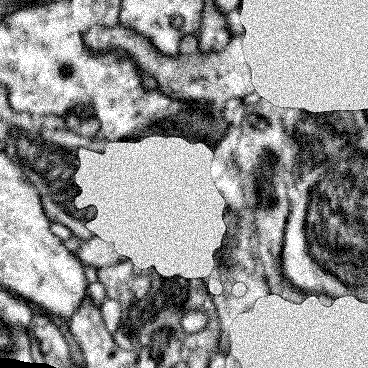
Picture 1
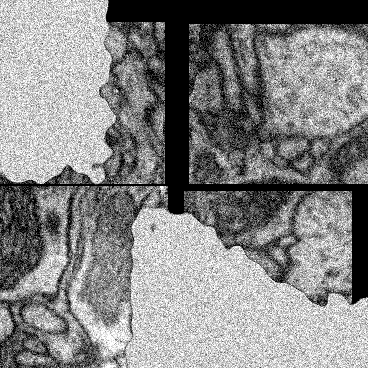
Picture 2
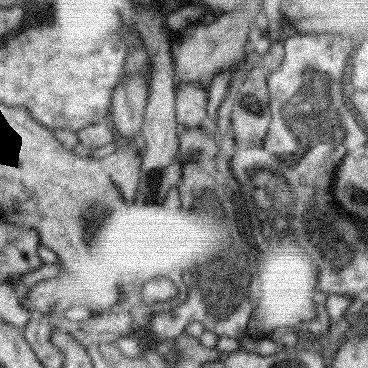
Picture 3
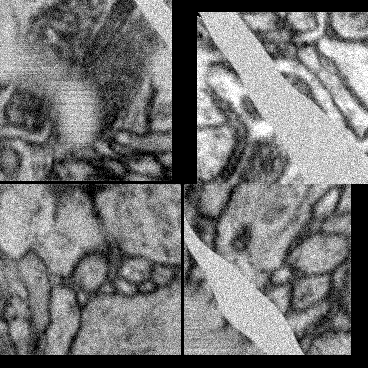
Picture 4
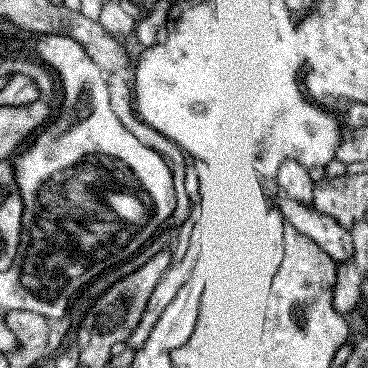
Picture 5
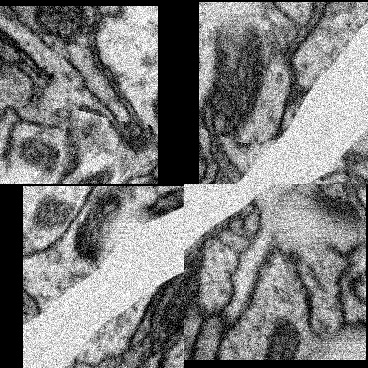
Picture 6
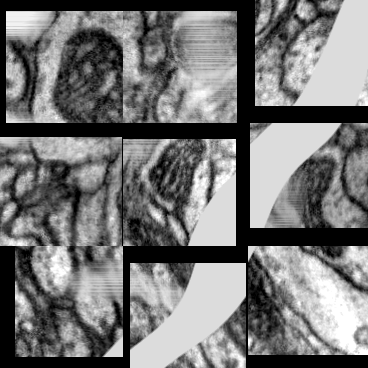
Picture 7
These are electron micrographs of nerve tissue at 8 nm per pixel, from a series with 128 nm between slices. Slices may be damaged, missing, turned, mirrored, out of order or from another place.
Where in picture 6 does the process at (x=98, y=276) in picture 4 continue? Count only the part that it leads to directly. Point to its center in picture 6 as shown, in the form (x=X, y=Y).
(x=321, y=266)

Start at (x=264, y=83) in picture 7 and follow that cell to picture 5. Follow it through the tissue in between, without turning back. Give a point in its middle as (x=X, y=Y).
(x=8, y=127)

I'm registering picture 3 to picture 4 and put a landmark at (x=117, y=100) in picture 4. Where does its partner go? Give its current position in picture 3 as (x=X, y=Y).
(x=205, y=294)

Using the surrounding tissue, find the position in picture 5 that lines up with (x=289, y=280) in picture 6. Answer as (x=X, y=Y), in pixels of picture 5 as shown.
(x=301, y=276)

